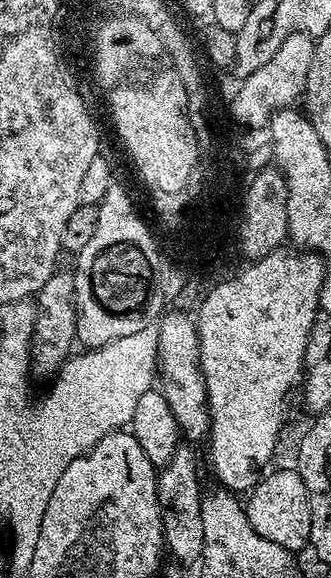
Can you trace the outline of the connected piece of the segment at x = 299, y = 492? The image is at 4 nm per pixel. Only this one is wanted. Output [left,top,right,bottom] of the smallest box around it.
[246,468,311,552]

